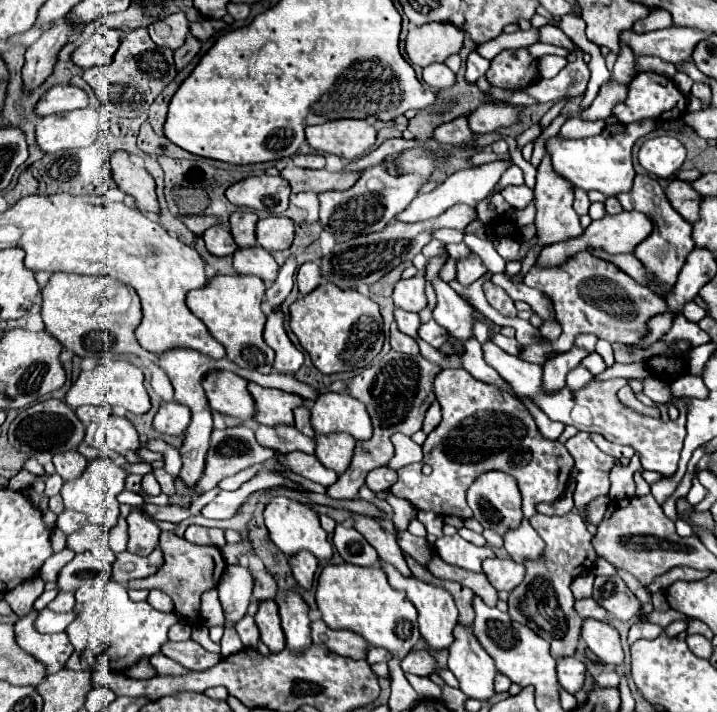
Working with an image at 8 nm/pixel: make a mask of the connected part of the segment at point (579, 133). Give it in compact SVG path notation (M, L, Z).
M569 118L561 130L559 130L559 138L561 140L575 140L575 138L587 138L587 136L597 136L601 134L605 128L605 122L603 120L597 120L597 122L585 122L585 120L579 120L577 118Z

